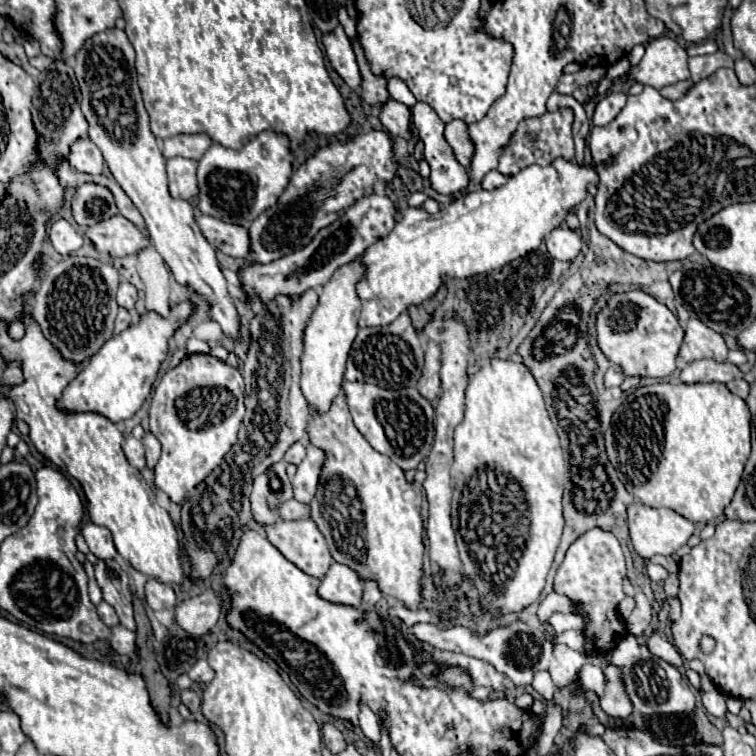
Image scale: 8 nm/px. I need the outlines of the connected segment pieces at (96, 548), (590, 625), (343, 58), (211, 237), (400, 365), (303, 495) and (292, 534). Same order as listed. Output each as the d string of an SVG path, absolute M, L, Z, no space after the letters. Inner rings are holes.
M85 522L81 526L81 534L89 546L89 550L97 556L97 558L113 558L117 554L115 546L113 546L113 540L111 540L111 532L105 528L105 526L99 526L99 524L93 524L93 522Z
M591 528L589 532L583 532L569 546L565 560L557 570L555 592L567 596L571 600L573 612L585 620L583 636L591 644L591 648L585 654L601 652L601 648L605 652L613 650L615 644L627 634L625 622L617 612L619 602L625 598L621 588L623 576L625 576L625 558L619 540L613 536L613 532L605 532L601 528ZM605 624L609 624L609 630L601 630Z
M339 24L331 34L323 34L323 44L325 44L325 54L331 66L335 68L335 72L345 80L349 88L357 90L363 78L359 74L359 64L357 64L353 46L343 32L343 26Z
M199 216L197 226L201 228L203 236L209 240L209 244L233 258L247 258L249 254L249 234L243 226L227 224L223 220L217 220L213 216Z
M401 314L393 324L385 328L361 328L347 360L345 378L347 380L363 380L369 384L377 384L381 388L397 390L415 386L421 378L423 370L423 348L421 340L411 324L409 314Z
M309 444L305 460L297 466L297 474L293 478L293 494L301 504L309 504L317 492L321 464L325 464L325 450Z
M277 520L275 524L265 524L265 532L267 532L269 542L299 570L303 570L305 574L319 578L319 580L325 578L325 572L333 564L333 558L329 554L323 534L313 524L313 520Z

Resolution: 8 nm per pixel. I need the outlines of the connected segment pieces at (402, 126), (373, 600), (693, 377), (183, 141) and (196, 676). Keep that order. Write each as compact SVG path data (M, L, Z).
M389 100L381 106L381 124L387 128L389 134L401 136L405 140L411 140L411 110L405 104L399 104L395 100Z
M365 582L365 590L363 590L363 602L361 602L361 610L363 612L371 612L375 608L375 604L383 598L383 594L377 590L375 582Z
M697 360L691 362L683 372L681 380L687 384L693 382L731 382L735 378L743 378L739 366L731 362L717 362L717 360Z
M179 134L179 136L171 136L171 138L165 140L163 156L167 160L175 158L175 156L199 160L211 144L213 144L211 138L205 136L205 134L189 134L189 136L187 134Z
M199 660L191 670L189 670L189 678L193 682L199 682L199 684L207 684L211 682L215 676L215 672L211 670L211 666L207 664L207 660Z

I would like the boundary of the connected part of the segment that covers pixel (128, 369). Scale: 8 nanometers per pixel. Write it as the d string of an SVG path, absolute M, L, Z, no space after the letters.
M189 304L171 308L171 314L167 318L161 318L155 312L147 312L137 324L131 324L125 332L107 340L97 356L93 356L85 364L85 368L67 384L61 398L57 400L57 410L95 412L109 418L113 424L129 420L143 406L145 398L151 392L161 360L165 360L167 356L167 340L173 336L175 328L189 318L189 314Z

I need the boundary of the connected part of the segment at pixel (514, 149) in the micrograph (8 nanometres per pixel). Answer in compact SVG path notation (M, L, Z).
M557 108L555 112L545 112L541 118L523 120L519 124L517 132L513 134L509 146L503 150L497 170L503 172L505 176L513 176L531 164L549 166L557 158L565 158L571 162L573 160L571 124L573 124L573 110L571 108Z

